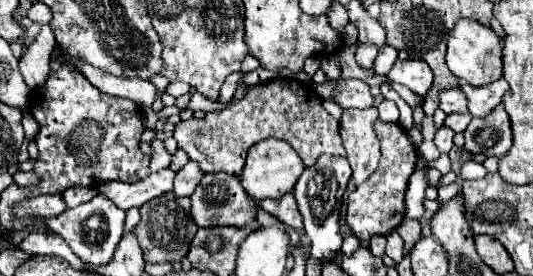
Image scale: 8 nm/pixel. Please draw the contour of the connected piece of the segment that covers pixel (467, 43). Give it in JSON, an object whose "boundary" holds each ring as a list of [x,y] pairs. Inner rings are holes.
{"boundary":[[[462,19],[450,33],[446,65],[458,79],[466,81],[468,85],[482,87],[494,83],[502,77],[502,37],[492,27],[472,19]]]}

